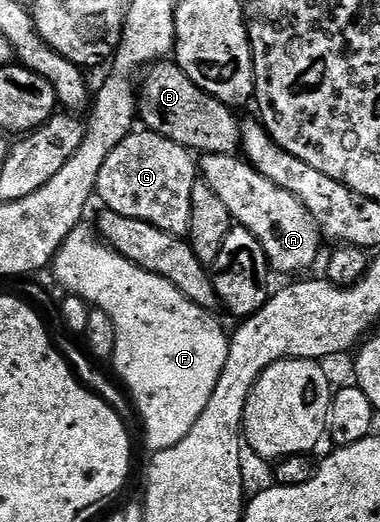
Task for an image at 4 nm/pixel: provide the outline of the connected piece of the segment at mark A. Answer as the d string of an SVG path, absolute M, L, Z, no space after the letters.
M232 152L205 153L200 160L200 176L208 182L208 186L212 186L212 191L220 197L224 206L228 206L231 221L246 227L259 239L275 273L302 272L317 262L324 237L318 223L296 194L288 194L288 190L276 186L276 182L255 170L249 160Z

